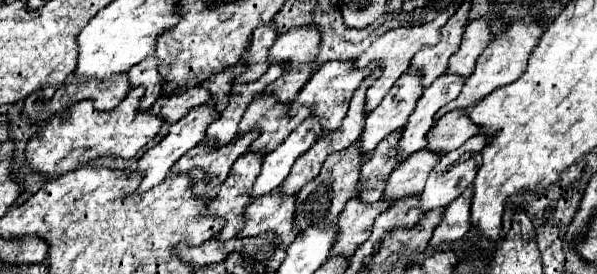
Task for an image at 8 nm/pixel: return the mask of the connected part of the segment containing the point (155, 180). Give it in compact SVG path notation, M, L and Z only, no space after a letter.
M199 106L195 110L191 110L185 118L181 118L179 122L175 122L171 128L169 128L169 134L157 144L153 146L151 150L147 150L139 162L137 162L137 172L143 174L143 180L141 180L141 186L139 186L139 192L145 192L145 190L151 190L153 186L157 186L161 180L165 180L165 176L169 174L171 166L183 156L187 154L191 148L195 148L199 142L205 140L205 130L209 126L209 122L213 122L213 118L217 118L217 110L213 106Z

